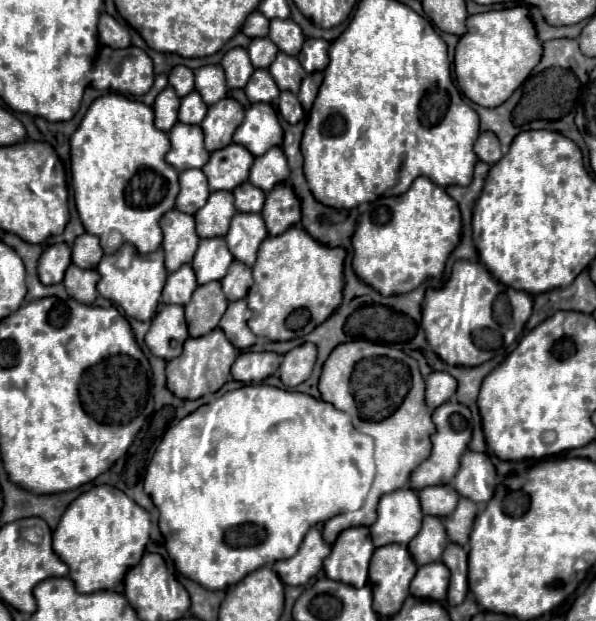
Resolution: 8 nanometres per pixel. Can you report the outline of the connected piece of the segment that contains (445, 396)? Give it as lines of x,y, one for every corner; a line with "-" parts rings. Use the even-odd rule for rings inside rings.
433,372
427,378
427,394
425,402
429,410
435,410
443,402
447,402
457,390
457,380
447,372

